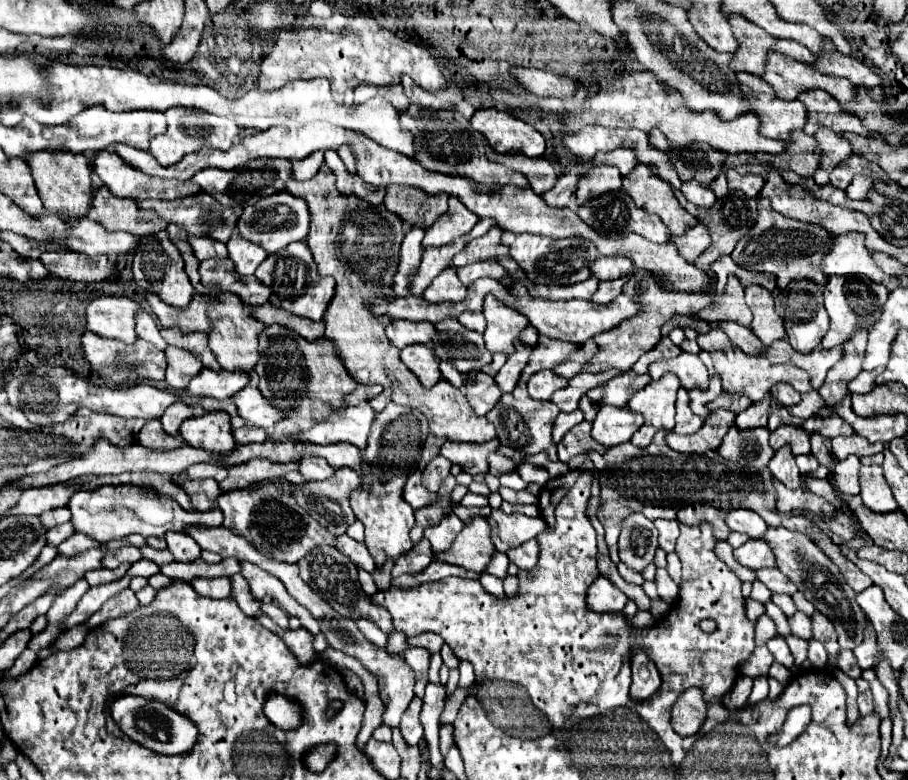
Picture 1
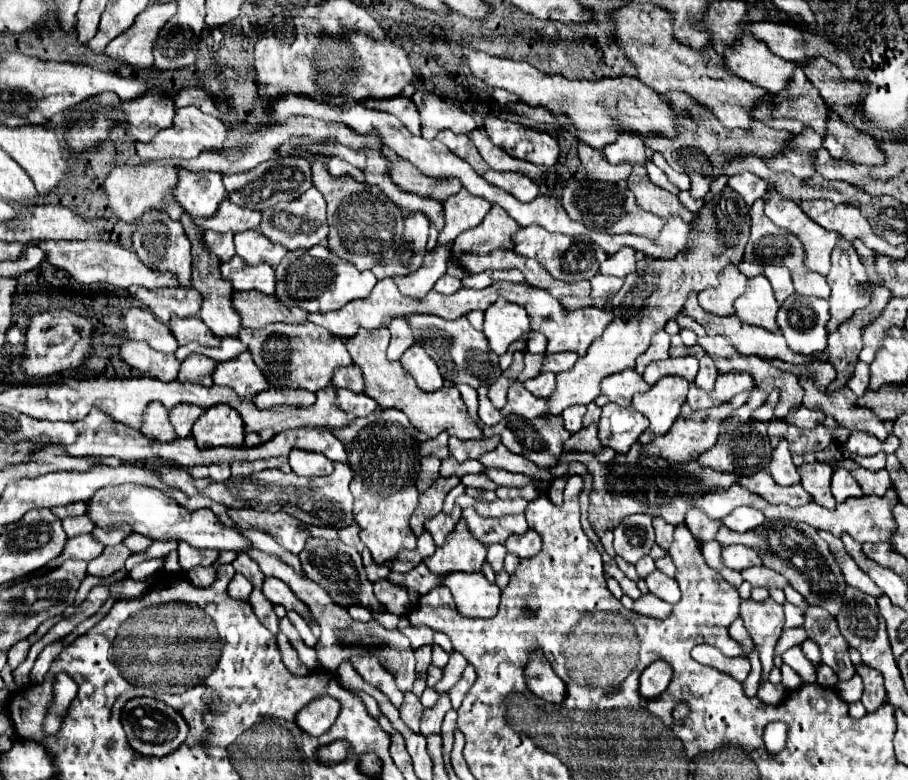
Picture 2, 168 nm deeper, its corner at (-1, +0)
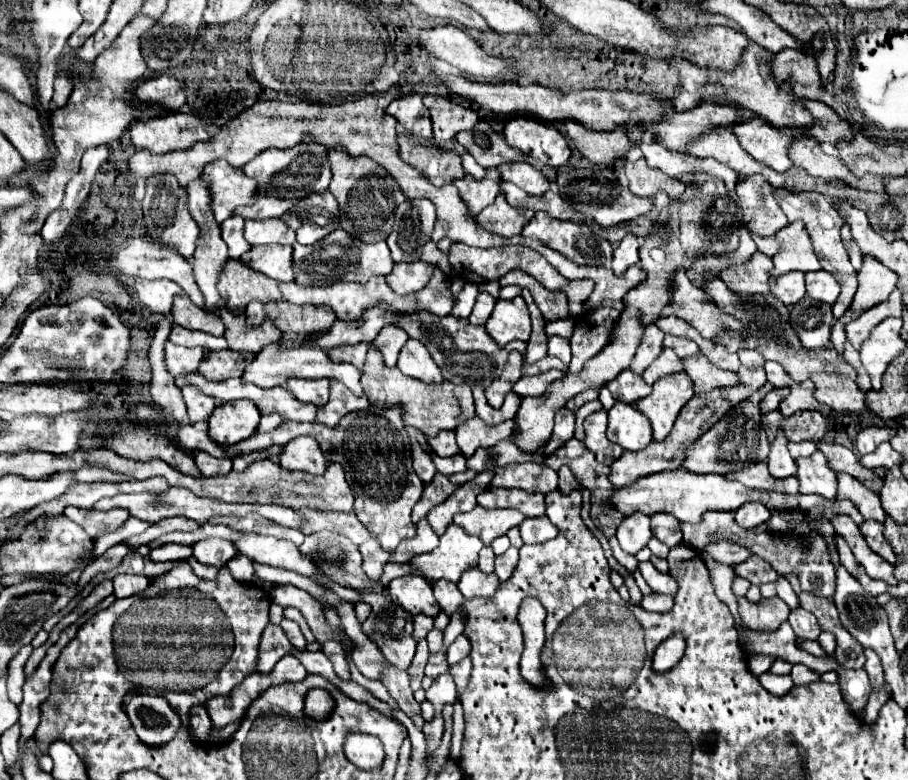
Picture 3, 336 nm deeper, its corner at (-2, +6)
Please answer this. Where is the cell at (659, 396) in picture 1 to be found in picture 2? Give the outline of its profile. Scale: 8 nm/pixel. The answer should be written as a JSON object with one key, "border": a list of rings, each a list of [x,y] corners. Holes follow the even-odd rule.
{"border":[[[662,377],[650,391],[634,395],[632,407],[648,417],[650,427],[640,437],[642,445],[652,443],[654,437],[666,435],[680,413],[680,407],[686,403],[690,383],[680,377]]]}

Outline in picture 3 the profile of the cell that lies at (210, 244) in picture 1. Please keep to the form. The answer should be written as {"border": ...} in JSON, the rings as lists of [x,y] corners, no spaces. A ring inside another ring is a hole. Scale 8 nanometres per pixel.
{"border":[[[229,217],[225,223],[221,223],[221,237],[229,247],[231,259],[239,259],[241,253],[251,249],[251,245],[243,237],[243,219],[241,217]]]}

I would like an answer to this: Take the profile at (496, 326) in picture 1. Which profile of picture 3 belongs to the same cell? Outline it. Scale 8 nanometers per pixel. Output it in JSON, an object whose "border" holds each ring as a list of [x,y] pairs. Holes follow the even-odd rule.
{"border":[[[513,297],[509,301],[497,301],[485,327],[487,327],[487,333],[501,347],[515,339],[529,341],[531,321],[529,321],[529,311],[527,311],[523,297]]]}

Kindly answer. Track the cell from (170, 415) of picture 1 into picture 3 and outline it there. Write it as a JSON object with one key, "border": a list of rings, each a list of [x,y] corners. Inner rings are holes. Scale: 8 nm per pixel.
{"border":[[[185,387],[181,391],[183,391],[183,399],[187,403],[187,415],[189,415],[191,423],[205,421],[209,417],[209,413],[213,413],[213,409],[215,409],[213,397],[197,393],[197,389],[193,389],[193,387]]]}

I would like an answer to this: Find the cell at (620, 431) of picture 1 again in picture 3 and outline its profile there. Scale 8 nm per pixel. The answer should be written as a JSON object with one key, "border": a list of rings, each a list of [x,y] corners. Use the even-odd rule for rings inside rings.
{"border":[[[617,401],[607,413],[609,413],[607,439],[611,443],[617,443],[629,451],[639,451],[653,441],[649,419],[633,405]]]}

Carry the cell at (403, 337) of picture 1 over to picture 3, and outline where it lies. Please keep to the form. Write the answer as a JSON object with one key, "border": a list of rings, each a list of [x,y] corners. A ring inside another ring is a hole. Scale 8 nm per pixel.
{"border":[[[389,325],[385,329],[381,329],[381,333],[377,335],[377,339],[373,341],[377,345],[377,349],[381,349],[383,353],[383,359],[385,359],[385,365],[393,367],[397,363],[397,357],[399,357],[399,351],[403,349],[403,345],[407,343],[409,335],[397,327],[397,325]]]}

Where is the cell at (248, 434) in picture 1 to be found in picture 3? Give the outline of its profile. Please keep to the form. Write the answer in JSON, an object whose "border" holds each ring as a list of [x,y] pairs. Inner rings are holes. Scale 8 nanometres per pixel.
{"border":[[[377,407],[365,409],[363,415],[361,415],[361,411],[347,413],[335,429],[315,423],[315,421],[313,423],[287,421],[273,431],[267,431],[267,433],[257,431],[249,439],[230,446],[229,450],[235,455],[263,451],[271,445],[287,445],[289,439],[295,439],[299,435],[315,437],[317,443],[321,445],[325,457],[329,461],[337,461],[343,465],[343,469],[347,473],[347,481],[355,495],[355,515],[367,527],[367,531],[377,537],[379,545],[385,551],[391,553],[403,539],[413,537],[415,525],[411,523],[409,515],[411,515],[413,505],[421,497],[423,483],[415,473],[411,473],[409,433],[407,433],[405,425],[397,425],[393,413],[385,413]],[[369,419],[371,419],[371,425],[363,425],[363,427],[357,425],[359,421],[367,423]]]}

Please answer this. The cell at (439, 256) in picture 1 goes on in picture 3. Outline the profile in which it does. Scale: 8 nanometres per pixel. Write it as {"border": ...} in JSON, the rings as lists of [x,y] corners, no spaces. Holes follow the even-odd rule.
{"border":[[[425,261],[395,263],[395,269],[385,279],[395,293],[411,293],[421,291],[429,283],[435,269],[437,269],[435,265]]]}

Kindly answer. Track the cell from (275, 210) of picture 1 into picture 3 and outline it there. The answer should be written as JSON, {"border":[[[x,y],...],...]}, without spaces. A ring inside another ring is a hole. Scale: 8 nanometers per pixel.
{"border":[[[321,191],[291,207],[283,221],[297,233],[297,243],[311,245],[339,227],[337,213],[335,197],[329,191]]]}

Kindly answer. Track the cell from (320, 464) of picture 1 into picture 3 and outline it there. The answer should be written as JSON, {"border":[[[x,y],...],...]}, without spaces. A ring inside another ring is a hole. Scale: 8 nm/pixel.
{"border":[[[297,437],[285,445],[283,453],[279,455],[279,465],[289,471],[323,475],[329,463],[313,437]]]}

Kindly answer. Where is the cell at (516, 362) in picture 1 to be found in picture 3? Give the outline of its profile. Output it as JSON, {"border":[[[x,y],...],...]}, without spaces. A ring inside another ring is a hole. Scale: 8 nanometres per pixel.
{"border":[[[495,381],[495,383],[491,383],[489,387],[487,387],[487,401],[489,401],[489,405],[491,407],[501,407],[501,403],[503,403],[503,399],[505,399],[505,395],[511,391],[511,387],[507,389],[505,387],[505,383],[503,381]]]}

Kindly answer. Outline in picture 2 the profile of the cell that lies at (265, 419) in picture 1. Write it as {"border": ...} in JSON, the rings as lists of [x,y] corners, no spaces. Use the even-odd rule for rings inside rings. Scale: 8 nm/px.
{"border":[[[268,389],[254,397],[256,407],[268,409],[274,405],[312,405],[316,395],[306,389]]]}

